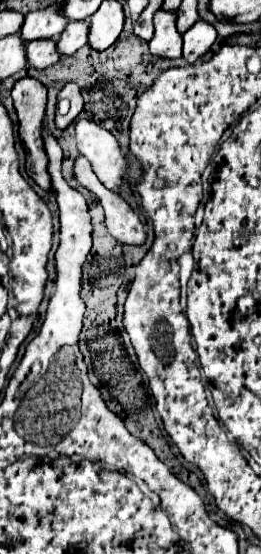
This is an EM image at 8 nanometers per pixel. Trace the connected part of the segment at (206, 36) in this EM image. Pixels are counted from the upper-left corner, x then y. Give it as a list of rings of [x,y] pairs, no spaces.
[[[196,21],[196,25],[184,33],[184,49],[182,49],[184,59],[188,63],[196,63],[202,55],[208,53],[214,41],[216,41],[216,29],[208,23]]]

